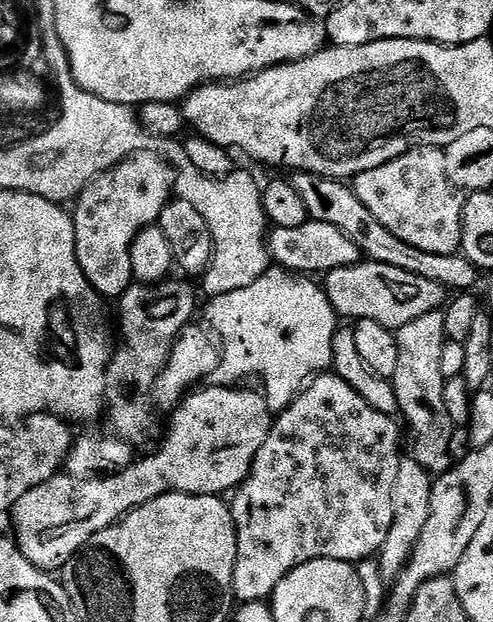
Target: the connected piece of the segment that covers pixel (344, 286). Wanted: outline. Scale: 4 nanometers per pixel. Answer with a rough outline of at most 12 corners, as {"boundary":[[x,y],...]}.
{"boundary":[[376,262],[332,269],[341,318],[393,331],[446,301],[440,284]]}

